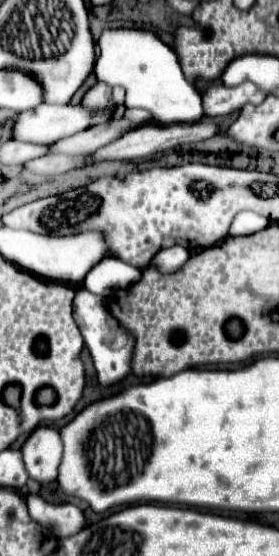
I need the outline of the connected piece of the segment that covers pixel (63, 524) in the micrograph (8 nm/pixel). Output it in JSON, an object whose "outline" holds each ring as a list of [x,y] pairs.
{"outline":[[[31,496],[27,500],[29,514],[33,520],[53,530],[57,538],[69,538],[79,532],[79,506],[75,504],[51,504],[41,496]]]}

